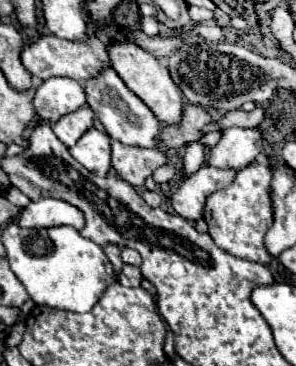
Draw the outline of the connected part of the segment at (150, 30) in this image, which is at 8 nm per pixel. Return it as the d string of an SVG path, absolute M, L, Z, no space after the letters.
M154 16L142 17L141 19L141 30L146 33L146 35L158 35L159 26L161 23Z

